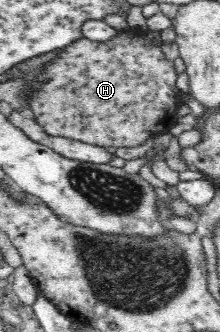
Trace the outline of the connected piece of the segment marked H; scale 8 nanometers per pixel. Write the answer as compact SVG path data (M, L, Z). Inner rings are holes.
M135 30L122 31L119 32L114 40L108 40L106 42L94 42L82 37L80 40L74 41L73 44L64 48L64 52L58 55L52 62L45 64L44 72L36 76L34 82L32 82L32 85L34 85L34 94L32 94L32 100L28 102L41 128L50 136L71 138L72 140L78 140L88 144L97 144L98 146L104 146L106 148L136 146L146 140L149 134L158 135L168 132L169 128L178 118L178 116L176 116L176 110L180 106L179 96L181 94L181 92L176 89L175 85L178 75L176 71L174 71L173 62L164 57L161 48L154 48L154 46L144 43L142 37L140 37L141 33L142 31Z

